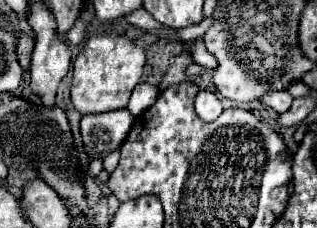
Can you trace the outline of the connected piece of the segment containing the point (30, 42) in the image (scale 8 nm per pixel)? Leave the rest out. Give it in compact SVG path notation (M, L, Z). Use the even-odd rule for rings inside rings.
M22 31L20 37L18 37L18 45L16 45L16 55L18 55L18 61L20 61L22 69L30 69L32 49L34 49L34 37Z

